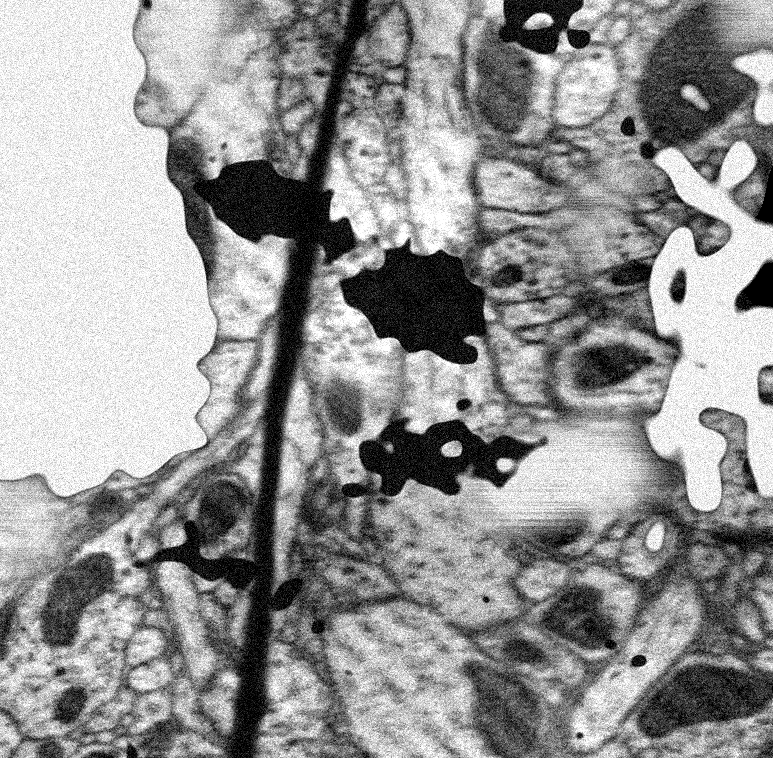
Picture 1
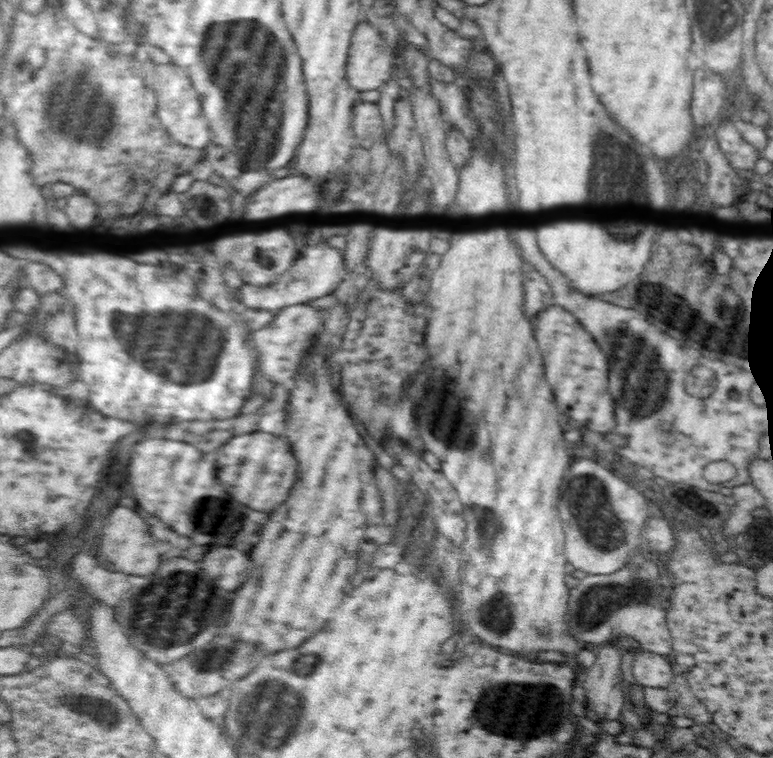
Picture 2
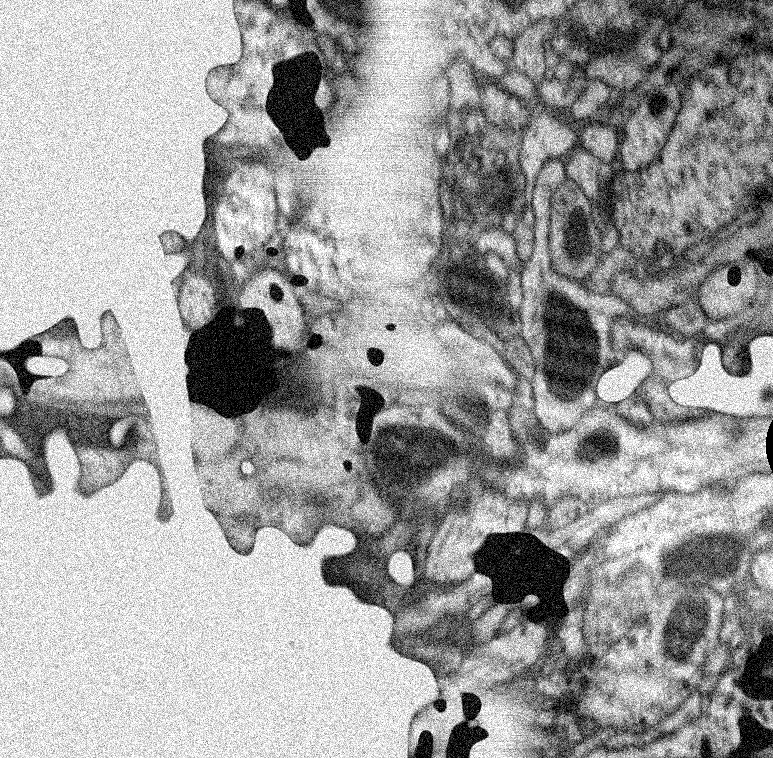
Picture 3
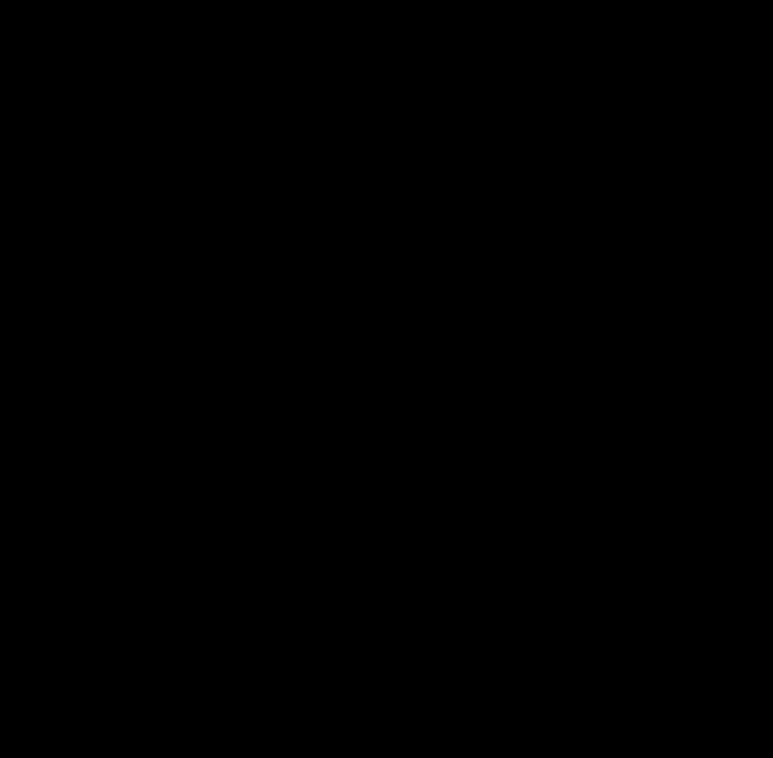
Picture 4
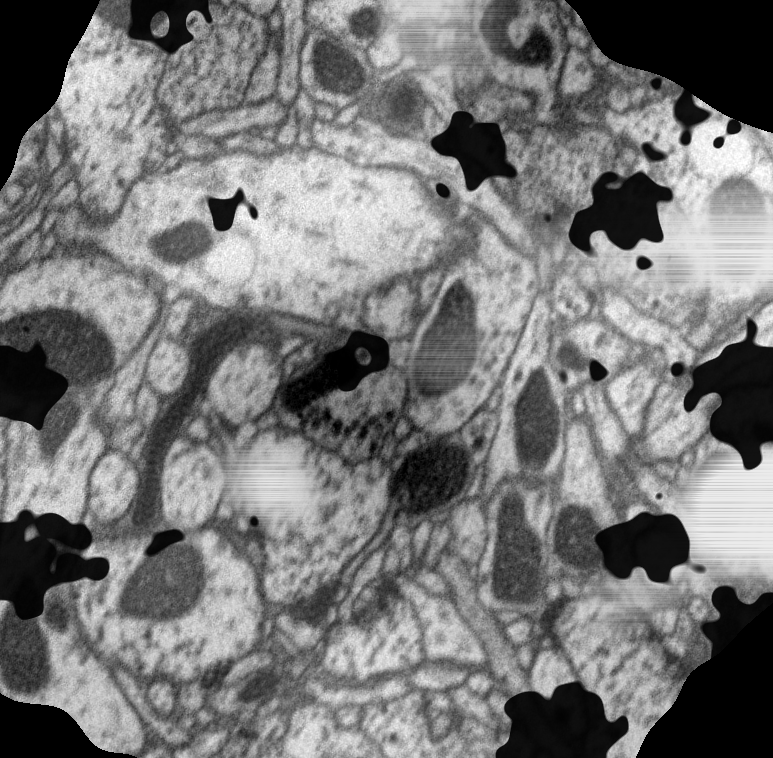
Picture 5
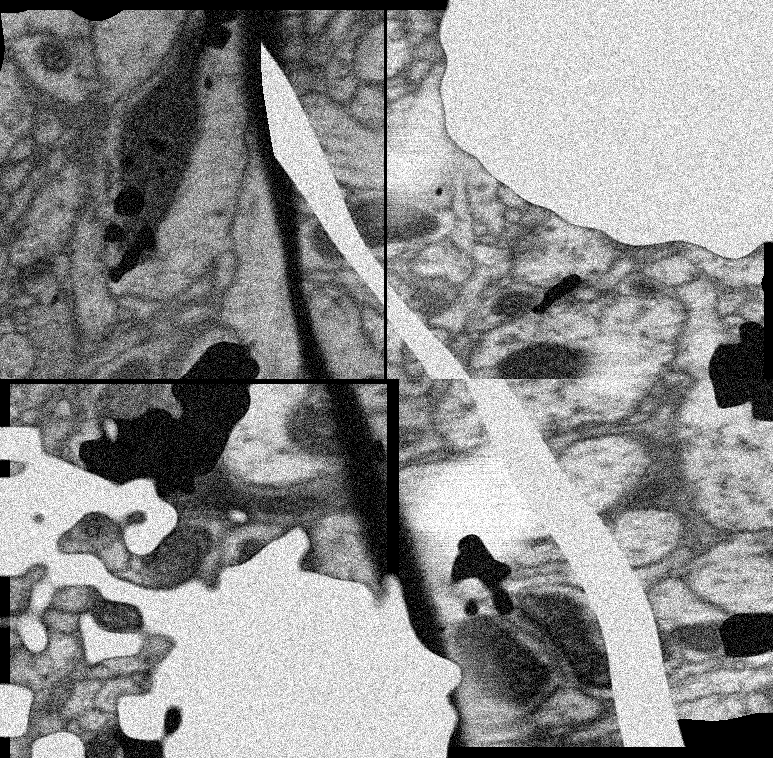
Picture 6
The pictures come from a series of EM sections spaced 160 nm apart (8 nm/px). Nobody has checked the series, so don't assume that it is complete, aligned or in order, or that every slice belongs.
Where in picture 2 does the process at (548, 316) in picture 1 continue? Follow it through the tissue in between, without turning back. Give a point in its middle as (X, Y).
(318, 272)

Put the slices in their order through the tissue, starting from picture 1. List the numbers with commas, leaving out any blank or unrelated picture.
1, 2, 6, 3, 5

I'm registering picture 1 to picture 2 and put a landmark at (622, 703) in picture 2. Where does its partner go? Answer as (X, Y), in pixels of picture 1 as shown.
(180, 712)

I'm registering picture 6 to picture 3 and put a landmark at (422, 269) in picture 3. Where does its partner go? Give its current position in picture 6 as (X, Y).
(464, 339)

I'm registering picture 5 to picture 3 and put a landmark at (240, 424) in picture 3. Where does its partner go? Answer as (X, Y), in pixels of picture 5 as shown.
(247, 283)

